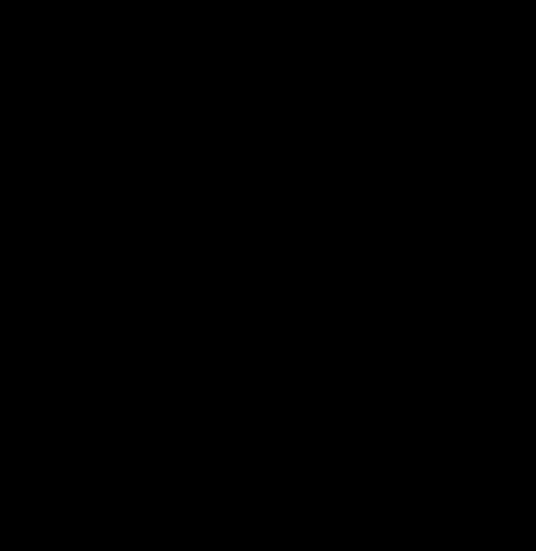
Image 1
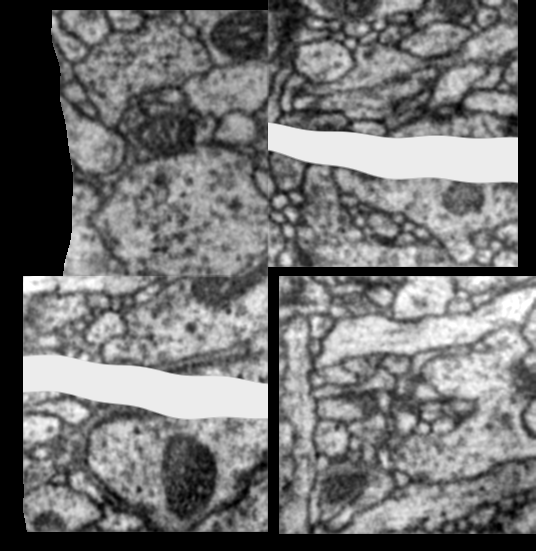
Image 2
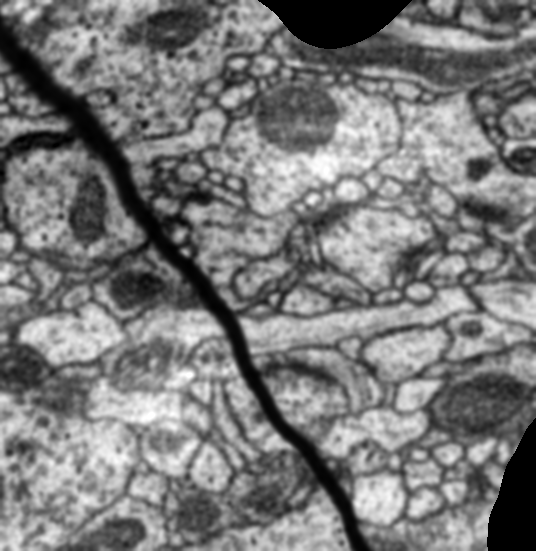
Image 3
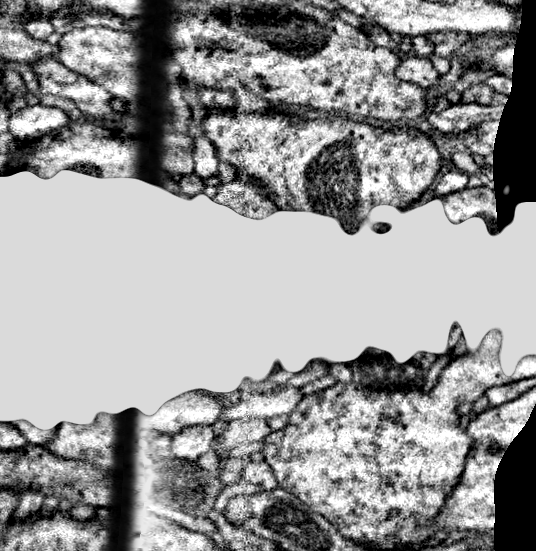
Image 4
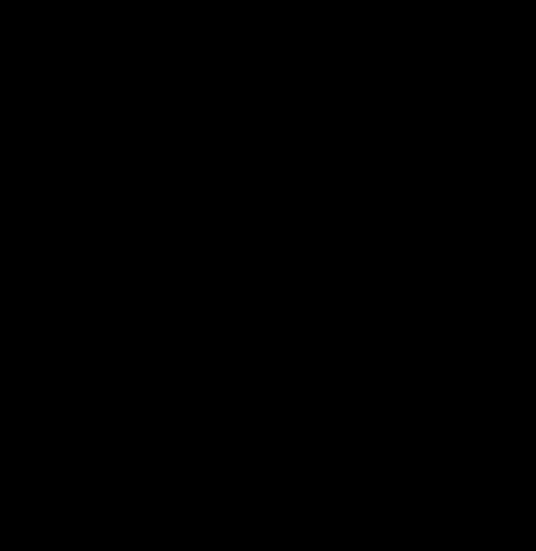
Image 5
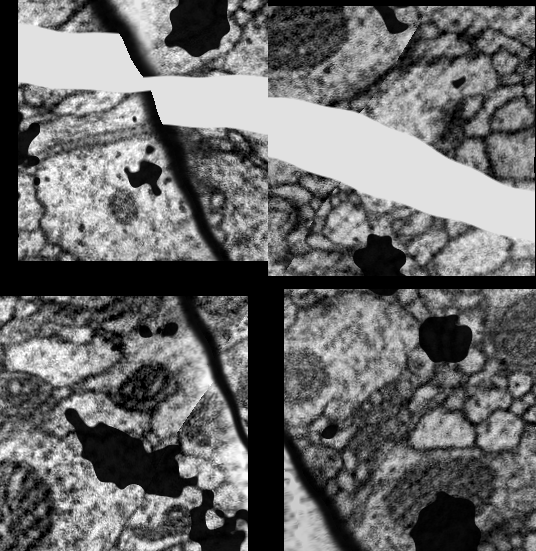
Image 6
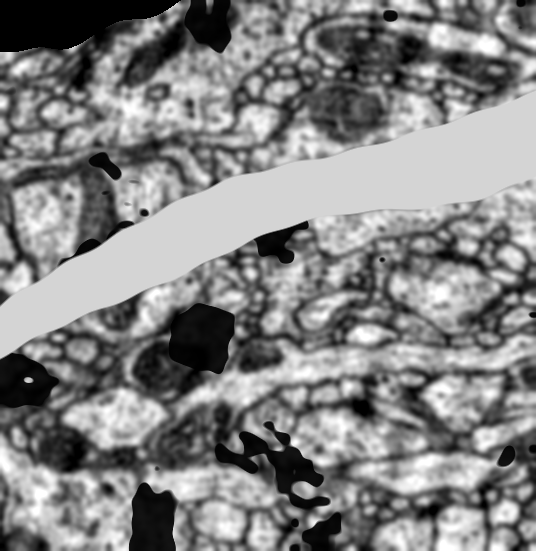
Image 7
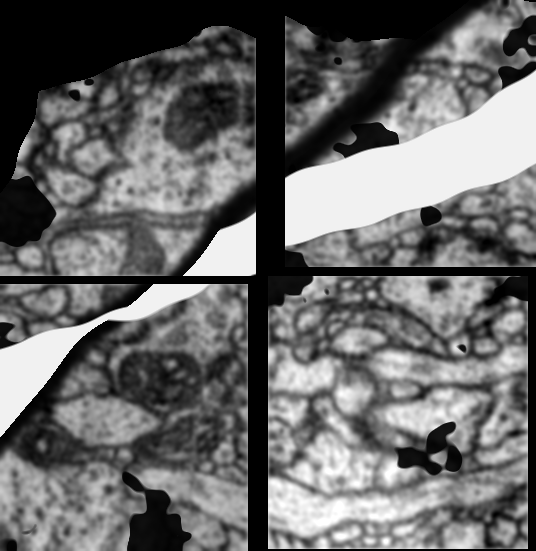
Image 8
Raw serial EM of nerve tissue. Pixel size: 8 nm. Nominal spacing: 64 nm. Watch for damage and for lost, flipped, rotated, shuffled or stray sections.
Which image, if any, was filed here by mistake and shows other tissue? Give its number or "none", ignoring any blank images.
none

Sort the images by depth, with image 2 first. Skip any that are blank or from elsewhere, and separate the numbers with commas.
2, 4, 8, 7, 3, 6

